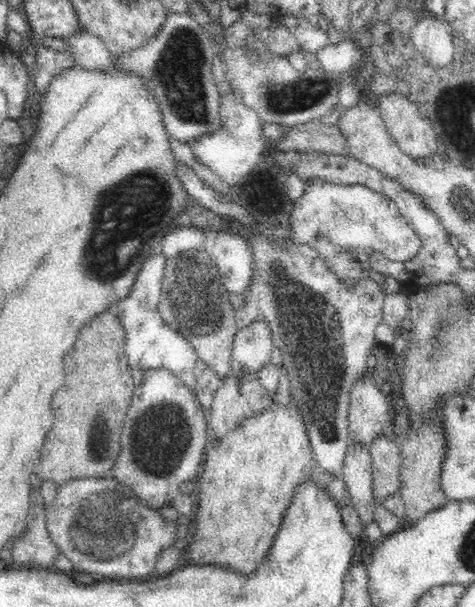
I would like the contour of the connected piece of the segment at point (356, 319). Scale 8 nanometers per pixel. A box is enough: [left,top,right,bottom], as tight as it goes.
[235,234,386,480]

